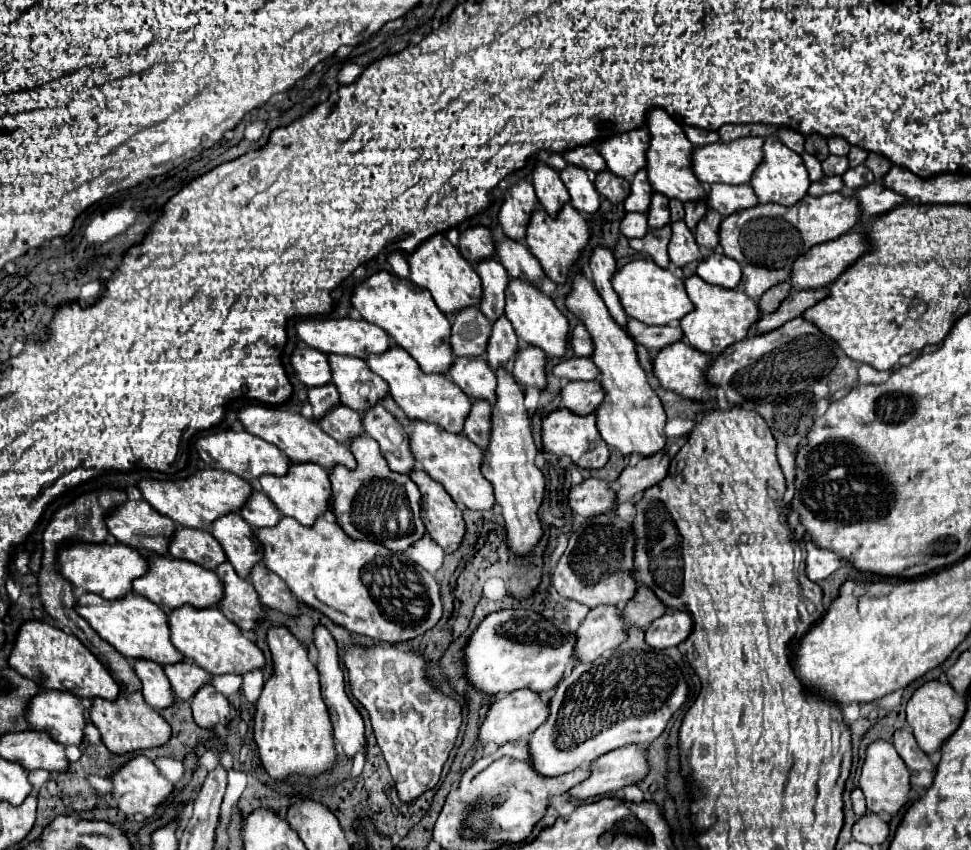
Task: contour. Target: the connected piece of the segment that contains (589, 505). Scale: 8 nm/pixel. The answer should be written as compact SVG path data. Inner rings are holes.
M584 479L580 485L572 485L568 491L568 507L574 515L600 515L612 511L614 493L612 487L600 479Z

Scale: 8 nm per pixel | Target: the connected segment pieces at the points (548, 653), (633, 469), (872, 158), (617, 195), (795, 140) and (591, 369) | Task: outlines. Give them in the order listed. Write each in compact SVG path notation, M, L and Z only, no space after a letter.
M500 609L488 613L468 637L462 649L464 677L472 689L484 695L504 695L524 687L530 687L534 693L546 693L576 665L572 659L574 641L574 633L558 619L544 619L528 609Z
M660 451L656 455L642 457L636 465L624 467L624 471L616 479L620 485L620 489L616 489L616 505L640 495L644 489L662 481L668 473L668 461L670 455Z
M868 153L868 157L866 157L864 165L874 173L874 177L876 177L876 179L880 179L880 177L882 177L890 167L892 167L892 163L890 163L886 157L878 155L878 153Z
M604 169L596 175L596 181L594 181L598 193L602 197L606 197L608 201L612 203L622 203L624 197L628 197L628 189L630 189L630 183L622 177L616 177L612 171Z
M780 127L778 129L778 137L784 145L788 145L790 149L794 149L794 153L804 153L804 135L800 135L798 131L794 129L788 129L788 127Z
M572 357L572 359L564 359L558 365L552 367L552 375L560 377L560 379L576 379L576 381L584 381L584 379L596 379L598 377L598 369L592 363L590 357Z

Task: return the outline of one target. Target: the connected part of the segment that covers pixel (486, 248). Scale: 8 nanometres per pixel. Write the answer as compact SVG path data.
M472 225L460 233L458 251L470 263L476 263L480 257L492 257L492 233L482 225Z

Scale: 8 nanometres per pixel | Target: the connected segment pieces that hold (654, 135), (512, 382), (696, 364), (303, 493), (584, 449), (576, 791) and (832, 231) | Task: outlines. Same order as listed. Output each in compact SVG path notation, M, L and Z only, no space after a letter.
M650 109L646 115L646 127L650 131L650 143L648 143L648 151L646 151L646 171L648 171L648 181L652 185L654 191L666 195L668 199L680 199L680 201L698 201L698 199L706 199L706 191L702 189L702 185L696 181L696 177L692 177L692 169L688 169L688 153L692 153L694 145L708 145L708 143L716 143L718 141L718 133L716 131L706 131L700 127L690 127L684 125L684 129L664 111L664 109Z
M504 367L496 369L498 387L496 387L496 401L492 405L492 429L490 441L484 449L482 459L482 475L494 485L496 501L502 507L502 515L506 521L508 545L516 555L526 555L542 537L542 525L538 519L538 507L544 495L544 475L536 467L538 449L532 439L530 417L524 407L524 391L514 375Z
M682 341L666 345L662 351L658 351L652 357L652 373L654 373L656 381L664 389L676 391L676 393L680 393L682 397L688 397L688 399L704 399L706 397L704 391L708 389L708 385L706 385L704 373L706 373L708 365L710 365L710 355L708 353L692 349L690 345L686 345Z
M290 463L286 475L282 477L262 475L260 483L262 491L268 495L268 499L276 505L278 511L286 517L294 517L302 525L312 525L312 521L318 515L324 515L328 511L328 497L330 497L328 471L316 463Z
M560 407L550 411L548 415L542 417L542 445L546 451L554 453L554 455L570 455L572 461L580 467L586 469L598 469L604 467L610 455L608 445L602 441L598 429L596 429L596 417L592 415L574 415L568 409Z
M626 745L604 753L590 763L590 777L574 785L568 795L572 799L590 799L618 791L626 785L638 783L648 773L644 749L638 745Z
M832 193L822 197L806 195L796 205L790 205L790 207L778 205L778 203L758 203L756 207L742 209L740 213L732 213L722 219L718 237L720 237L720 247L724 255L732 257L740 265L748 263L748 265L760 265L768 269L782 269L786 265L790 267L796 261L796 257L806 253L810 247L848 233L856 223L858 223L858 203L854 197L846 197L842 193Z

